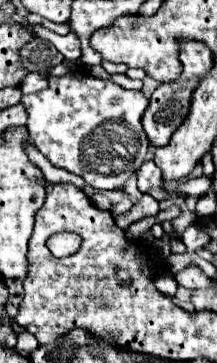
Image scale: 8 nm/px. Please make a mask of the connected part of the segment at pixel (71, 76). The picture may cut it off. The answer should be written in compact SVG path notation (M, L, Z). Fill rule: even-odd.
M77 67L63 77L49 77L49 87L33 93L23 95L21 103L27 111L27 131L33 145L55 165L67 169L69 173L81 175L87 185L95 189L119 189L125 181L139 171L145 161L149 139L143 131L141 117L149 105L143 91L127 91L121 85L93 77L85 67Z

